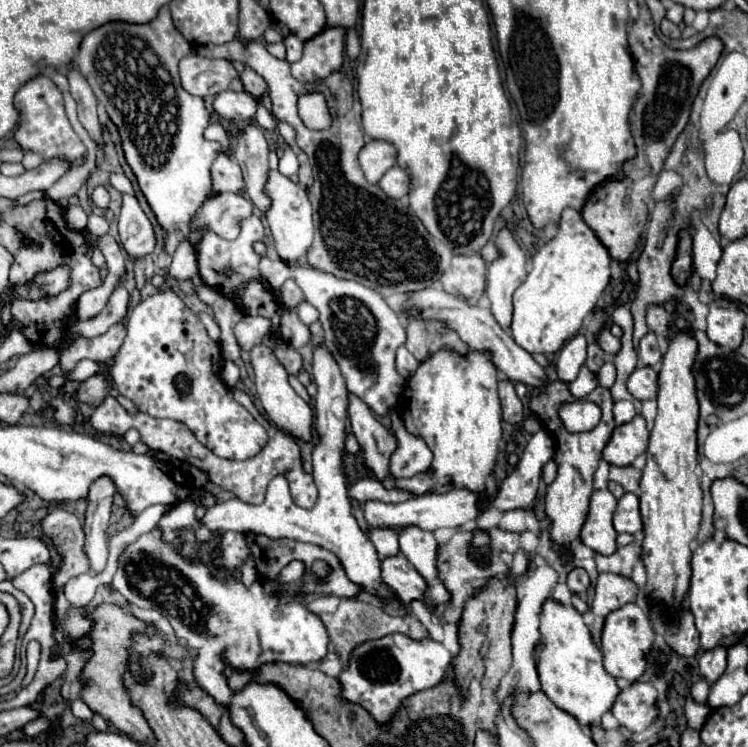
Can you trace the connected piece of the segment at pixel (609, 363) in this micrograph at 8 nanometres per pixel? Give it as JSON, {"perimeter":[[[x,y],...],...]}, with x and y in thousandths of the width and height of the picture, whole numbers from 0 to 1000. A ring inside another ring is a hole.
{"perimeter":[[[817,479],[809,482],[809,487],[803,490],[803,495],[798,498],[798,511],[801,517],[809,517],[809,519],[817,519],[820,511],[822,511],[822,487]]]}

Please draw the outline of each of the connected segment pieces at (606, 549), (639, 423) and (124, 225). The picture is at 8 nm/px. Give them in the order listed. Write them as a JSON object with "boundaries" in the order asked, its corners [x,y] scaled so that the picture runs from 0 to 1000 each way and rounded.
{"boundaries":[[[[795,656],[790,661],[787,685],[777,707],[777,723],[782,731],[787,731],[801,742],[817,742],[825,734],[822,728],[825,712],[817,701],[822,675],[825,669],[814,656]]],[[[849,557],[844,565],[825,570],[817,589],[806,600],[806,616],[820,624],[841,624],[854,608],[865,602],[865,573],[860,557]]],[[[164,262],[164,278],[159,289],[159,319],[172,343],[197,343],[207,335],[210,319],[205,300],[189,281],[180,262]]]]}

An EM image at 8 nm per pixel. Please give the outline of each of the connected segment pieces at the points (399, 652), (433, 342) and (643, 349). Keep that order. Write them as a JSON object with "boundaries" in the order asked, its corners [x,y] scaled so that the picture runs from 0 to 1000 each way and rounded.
{"boundaries":[[[[531,846],[475,865],[464,894],[451,905],[451,910],[459,916],[459,937],[491,948],[504,969],[520,969],[544,932],[587,916],[603,900],[603,881],[606,876],[576,854],[549,857],[549,851]]],[[[541,428],[544,436],[544,469],[560,482],[571,482],[571,477],[582,474],[590,466],[606,466],[614,474],[624,474],[627,463],[614,455],[614,450],[603,442],[592,442],[587,431],[563,431],[563,428]]],[[[865,444],[857,452],[852,474],[854,474],[854,479],[857,479],[857,485],[862,490],[876,490],[886,479],[886,474],[884,474],[884,458],[881,458],[881,452],[878,452],[876,444]]]]}

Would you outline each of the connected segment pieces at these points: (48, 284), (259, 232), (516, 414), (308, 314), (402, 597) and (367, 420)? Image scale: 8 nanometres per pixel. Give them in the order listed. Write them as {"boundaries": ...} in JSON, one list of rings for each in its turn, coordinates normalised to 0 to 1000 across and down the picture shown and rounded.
{"boundaries":[[[[87,356],[76,359],[76,361],[68,361],[68,364],[60,364],[60,367],[52,367],[41,380],[36,383],[28,383],[23,388],[9,388],[9,396],[4,399],[4,404],[15,404],[20,396],[33,396],[33,399],[41,399],[41,402],[49,402],[55,396],[63,396],[63,394],[79,394],[82,388],[87,388],[92,380],[92,361]]],[[[333,289],[325,295],[322,300],[322,313],[317,321],[306,324],[298,321],[295,316],[285,313],[285,311],[274,311],[274,316],[269,319],[269,324],[263,327],[263,348],[266,348],[266,369],[271,372],[271,378],[277,383],[282,383],[285,388],[293,388],[298,396],[309,399],[314,396],[333,372],[344,372],[349,375],[349,364],[346,364],[346,343],[338,337],[336,327],[341,321],[352,319],[352,297],[344,289]]],[[[678,509],[667,511],[667,533],[670,533],[670,546],[672,546],[672,562],[680,568],[691,568],[699,562],[699,541],[691,533],[686,514]]],[[[408,402],[394,410],[394,418],[397,418],[400,428],[402,428],[405,434],[410,434],[410,436],[421,428],[421,412],[418,412],[413,404],[408,404]]],[[[533,739],[533,744],[520,744],[509,750],[509,771],[512,782],[523,787],[523,798],[541,811],[549,811],[552,803],[568,803],[571,779],[555,760],[549,760],[547,750]]],[[[467,527],[467,560],[491,627],[501,635],[507,645],[512,645],[515,640],[528,643],[528,637],[517,632],[523,605],[528,605],[528,584],[523,584],[523,573],[512,570],[496,554],[493,544],[472,527]]]]}

